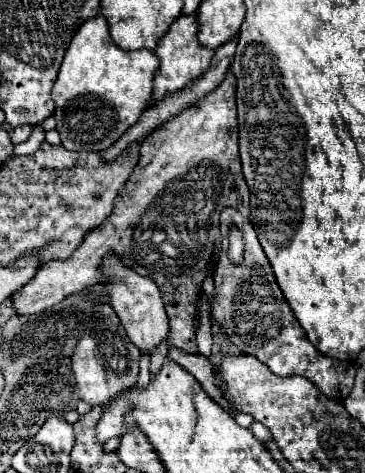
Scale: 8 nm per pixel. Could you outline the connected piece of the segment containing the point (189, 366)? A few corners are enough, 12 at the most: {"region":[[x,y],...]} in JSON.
{"region":[[177,347],[169,349],[169,359],[187,369],[221,405],[215,387],[213,365],[203,355],[189,355]]}

